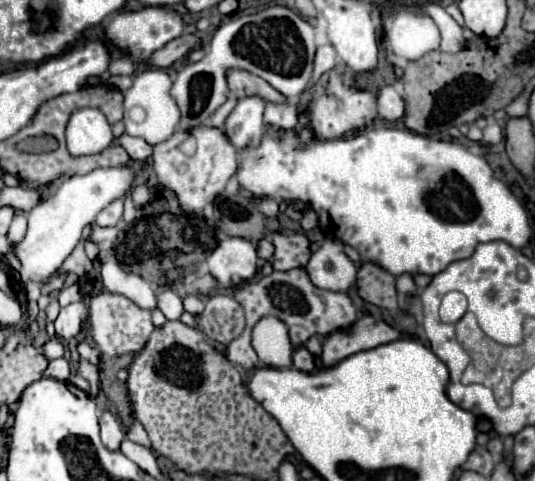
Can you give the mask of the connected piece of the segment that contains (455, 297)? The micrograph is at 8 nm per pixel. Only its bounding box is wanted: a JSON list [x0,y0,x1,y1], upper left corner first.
[440,291,468,323]

